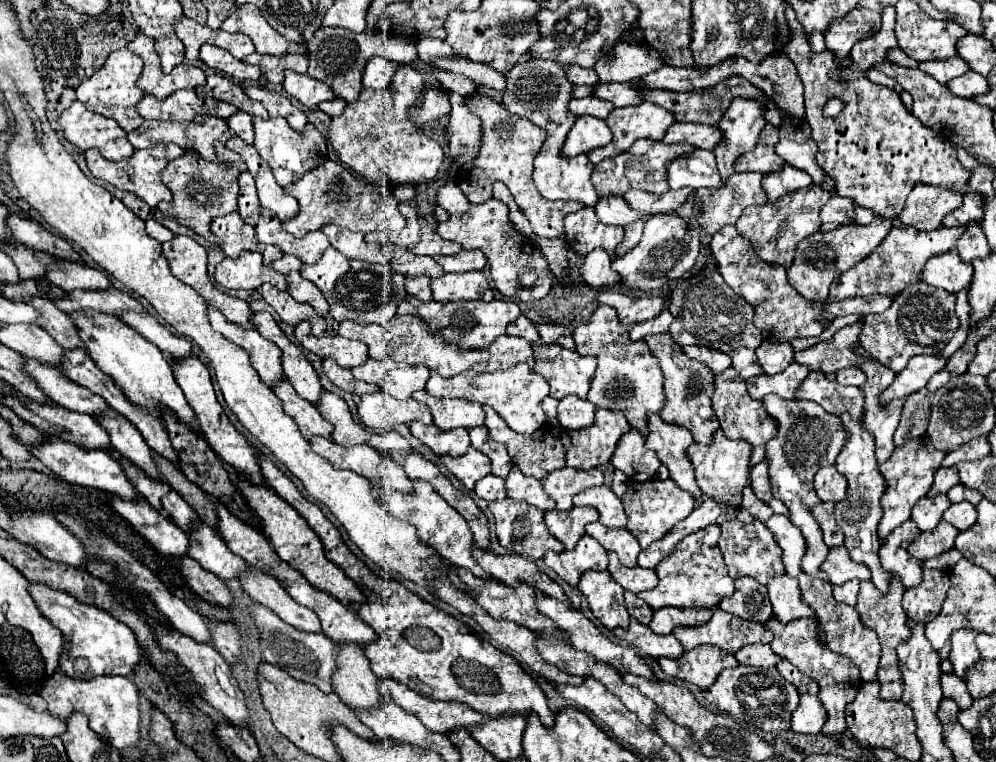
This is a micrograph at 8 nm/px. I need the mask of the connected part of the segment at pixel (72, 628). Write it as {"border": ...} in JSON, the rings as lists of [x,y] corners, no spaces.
{"border":[[[30,584],[28,586],[30,596],[38,604],[40,612],[62,632],[66,648],[60,656],[60,668],[66,676],[78,678],[78,680],[92,680],[96,676],[132,676],[136,664],[140,662],[140,646],[136,642],[134,632],[112,618],[110,614],[80,604],[74,596],[66,592],[52,590],[44,584]]]}

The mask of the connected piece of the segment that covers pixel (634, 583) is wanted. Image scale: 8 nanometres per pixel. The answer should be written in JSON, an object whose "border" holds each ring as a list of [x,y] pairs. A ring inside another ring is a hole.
{"border":[[[608,552],[608,572],[612,574],[612,578],[626,590],[638,594],[642,590],[648,590],[648,588],[654,588],[658,584],[658,578],[656,578],[656,572],[654,570],[648,570],[648,568],[640,568],[640,566],[634,566],[634,568],[626,568],[620,564],[618,556],[614,556],[614,552]]]}

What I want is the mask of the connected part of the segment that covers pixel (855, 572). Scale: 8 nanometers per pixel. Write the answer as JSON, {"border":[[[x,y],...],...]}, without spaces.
{"border":[[[844,546],[832,548],[828,558],[822,562],[822,570],[828,574],[830,584],[844,584],[852,578],[858,580],[870,580],[870,570],[864,564],[854,562]]]}

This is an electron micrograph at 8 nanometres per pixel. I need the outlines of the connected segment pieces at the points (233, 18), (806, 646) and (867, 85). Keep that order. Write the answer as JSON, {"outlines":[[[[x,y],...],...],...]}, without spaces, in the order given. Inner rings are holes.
{"outlines":[[[[254,4],[238,6],[220,26],[226,32],[242,32],[246,34],[260,54],[286,54],[286,52],[300,52],[300,44],[288,42],[282,34],[278,34],[258,12]]],[[[772,616],[772,618],[768,618],[764,622],[764,626],[774,634],[774,638],[770,642],[774,654],[786,658],[802,674],[806,674],[806,676],[810,676],[810,678],[814,678],[818,682],[818,686],[820,686],[818,698],[820,698],[822,706],[828,712],[828,720],[826,720],[824,728],[822,728],[822,732],[824,734],[840,734],[840,732],[844,732],[846,730],[844,708],[846,708],[846,704],[850,700],[854,700],[854,696],[858,692],[858,686],[862,684],[858,666],[852,660],[848,660],[846,656],[832,652],[830,648],[826,648],[818,640],[818,624],[816,624],[814,618],[798,618],[798,620],[792,620],[792,622],[784,624],[776,616]]],[[[786,6],[786,20],[790,24],[792,30],[792,38],[786,42],[784,52],[794,60],[798,74],[802,78],[804,84],[804,106],[806,106],[806,122],[812,128],[812,138],[818,144],[818,164],[820,168],[826,172],[826,176],[830,176],[834,180],[834,190],[838,196],[848,196],[858,200],[860,206],[874,210],[878,216],[882,218],[898,218],[900,212],[904,210],[904,202],[908,192],[914,188],[914,184],[922,182],[922,184],[930,184],[930,186],[942,186],[948,190],[954,190],[958,194],[966,192],[966,186],[970,182],[972,170],[962,168],[962,164],[956,158],[956,148],[954,144],[950,144],[946,138],[938,136],[934,130],[922,126],[922,122],[918,118],[912,116],[910,110],[906,110],[906,106],[902,104],[900,96],[886,88],[886,86],[878,86],[874,82],[870,82],[866,78],[866,68],[871,67],[875,63],[881,63],[888,58],[888,50],[892,50],[892,46],[896,46],[894,40],[894,20],[896,20],[896,12],[894,8],[884,8],[882,12],[882,28],[878,34],[860,40],[858,44],[854,44],[850,58],[852,64],[848,68],[840,68],[834,58],[830,56],[830,50],[816,54],[808,42],[808,34],[804,32],[802,24],[798,24],[796,12],[792,6]],[[830,98],[838,98],[844,102],[844,110],[834,116],[828,118],[824,116],[822,108]]]]}

